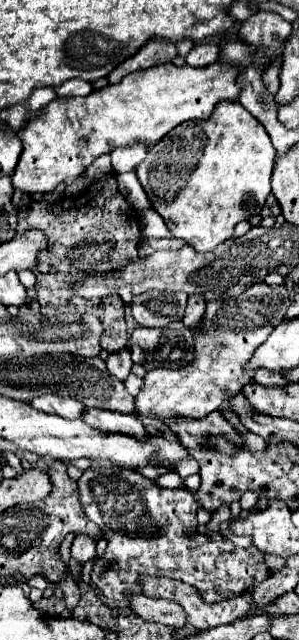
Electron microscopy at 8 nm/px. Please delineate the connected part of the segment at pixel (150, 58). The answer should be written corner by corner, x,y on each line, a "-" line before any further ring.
152,41
150,45
144,45
134,57
118,65
118,69
114,69
108,75
108,83
120,83
120,79
126,77
128,73
138,69
148,69
160,63
168,63
172,61
172,57
176,57
176,45
166,45
166,41

